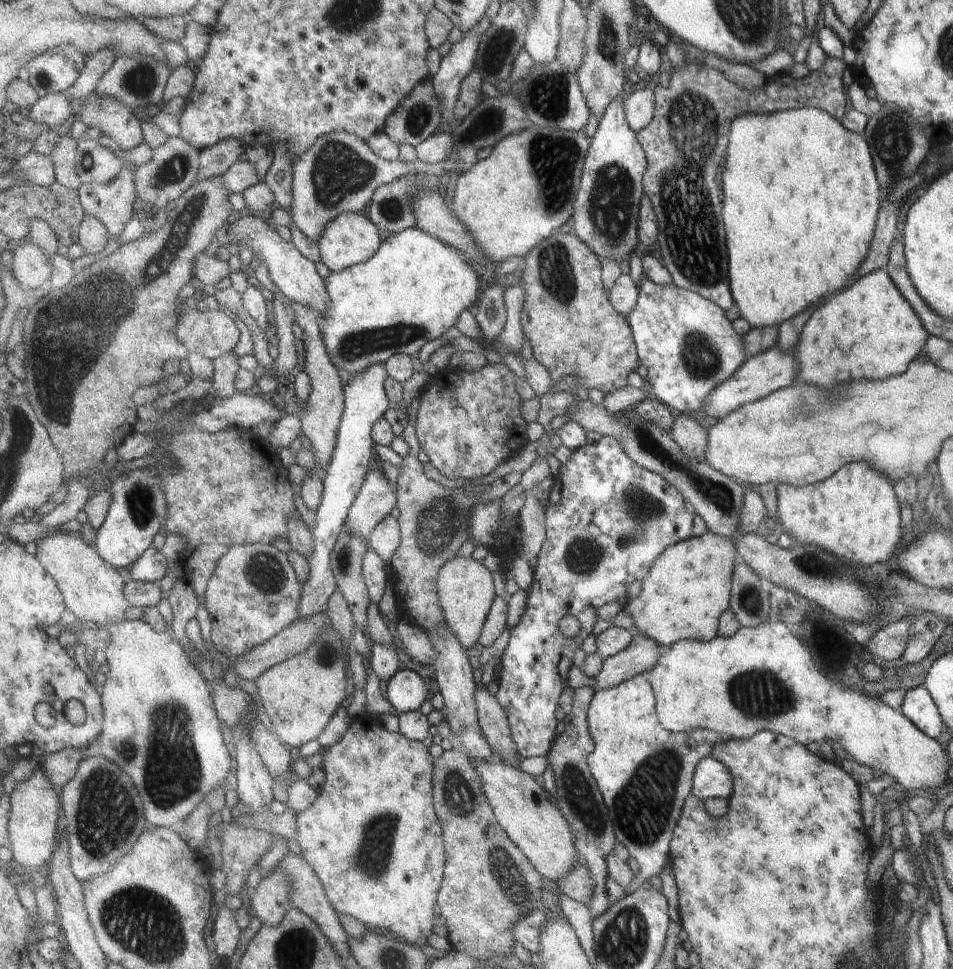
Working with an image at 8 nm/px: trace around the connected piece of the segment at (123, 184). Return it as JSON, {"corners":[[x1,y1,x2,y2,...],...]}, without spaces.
{"corners":[[125,166,125,170,115,182,105,185,83,183,78,189,86,216,103,222,113,239,123,234,127,222,133,216,138,196,135,172,133,168]]}

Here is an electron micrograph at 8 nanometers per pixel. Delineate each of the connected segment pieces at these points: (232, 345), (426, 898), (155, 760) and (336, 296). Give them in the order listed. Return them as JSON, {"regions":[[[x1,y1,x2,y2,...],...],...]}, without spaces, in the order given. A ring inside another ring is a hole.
{"regions":[[[219,306,215,309,208,307,204,312,182,312,178,321,179,340,189,353,203,353,211,360,232,353,239,344,239,336,241,332,231,313]],[[368,714,355,716,351,719,346,733,334,744,327,748,324,756,323,771,326,773,326,782,323,790,319,792,317,802,305,812,297,814,297,845,306,862,314,868,314,871,326,887,327,896,334,903,337,912,345,913,354,919,365,923,369,930,373,928,385,928,404,938,415,946,423,946,429,943,430,935,437,925,435,918,435,902,438,902,438,894,442,890,444,874,446,873,446,850,443,844,443,830,439,824,439,818,433,808,434,786,434,756,430,749,421,741,414,741,404,734,392,733,387,730,379,715]],[[137,619,113,624,110,630,111,646,104,652,109,672,101,687,106,723,98,746,104,758,125,770,135,786,139,786,147,820,155,827,173,828,199,808,209,792,227,788,232,758,223,737,224,728,206,680,189,660,183,645,177,642,177,633,171,626,158,631]],[[413,227,412,229,395,233,385,239,378,253,375,254,373,258,367,260,367,262,353,265,338,273,330,273,329,276,324,278,326,291,330,296,330,309,326,310,323,318,319,318,319,324,324,336,327,352,333,364,336,364,338,369,343,368,343,370,346,370,353,376,364,373,371,365,376,365,377,363,385,364,392,356,398,354,413,356,413,354,417,354,430,340,439,338,439,336,446,330,449,330,451,326,456,326,459,317,462,316,462,312,467,310,475,300,481,298,481,294,479,293,479,290,481,290,481,282,479,282,479,276,477,276,475,268,473,268,469,262,460,258,459,252,455,252,453,248,454,247,444,243,441,239,436,239,433,235,427,234,417,227]]]}

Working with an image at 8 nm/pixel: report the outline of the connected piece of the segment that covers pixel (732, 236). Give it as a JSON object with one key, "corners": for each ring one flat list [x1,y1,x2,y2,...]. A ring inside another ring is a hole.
{"corners":[[805,106,765,115,741,115,730,127,731,150,727,150,727,174,723,174,723,190,727,190,727,202,723,202,723,222,727,222,730,295,738,306,739,318,746,320,750,328,777,327,784,320,845,288,849,277,855,274,867,254,880,203,880,186,862,135,843,128,838,120,822,110]]}

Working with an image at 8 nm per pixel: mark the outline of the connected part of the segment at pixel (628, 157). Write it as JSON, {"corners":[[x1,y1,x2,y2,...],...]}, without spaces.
{"corners":[[619,97,615,99,605,111,604,117,599,120,599,125,596,130,595,135,592,137,592,143,590,146,590,152,586,156,586,164,584,166,584,171,582,174,582,189,579,190,577,196,577,202,575,202,575,210,573,216,573,224,575,226,574,231,579,235,579,238,586,242,591,250,594,251,596,255,599,256,601,262,604,258,612,258,617,262,622,260,628,260,631,251,635,248,638,240,638,222,640,217,640,206,642,205,642,198,645,196,644,181,646,176,646,170,648,167,648,158,646,157,646,150,643,148,642,143,639,142,638,133,636,133,630,126,626,117,626,112,624,109,624,101]]}

